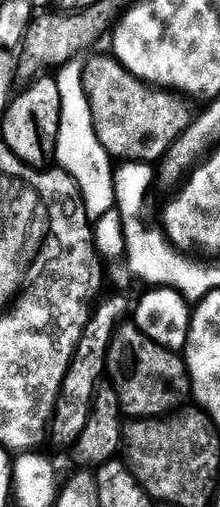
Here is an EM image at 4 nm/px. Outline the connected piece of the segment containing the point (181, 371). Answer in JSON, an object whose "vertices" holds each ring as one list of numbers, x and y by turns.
{"vertices":[[123,323,114,332,106,360,106,371,109,384,113,385,122,404,123,414,130,419,177,414,192,397,190,372,186,369,185,360,175,350,152,343,148,335,140,332,133,323]]}

